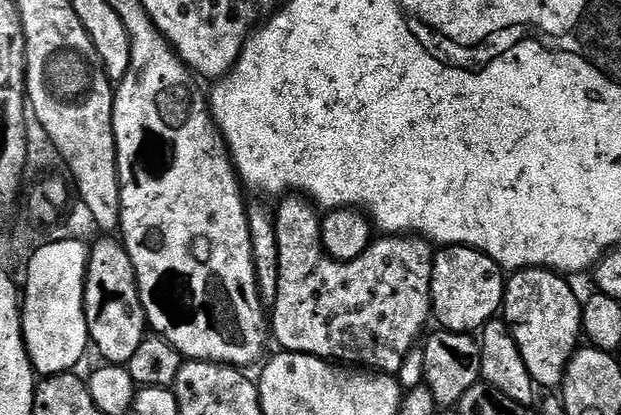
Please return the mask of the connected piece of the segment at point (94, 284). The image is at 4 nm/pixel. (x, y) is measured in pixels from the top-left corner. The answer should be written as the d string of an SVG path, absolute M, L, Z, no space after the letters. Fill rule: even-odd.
M110 236L98 240L89 247L86 268L85 311L89 341L94 350L98 349L103 363L126 364L147 333L146 314L138 299L138 281L126 247Z

